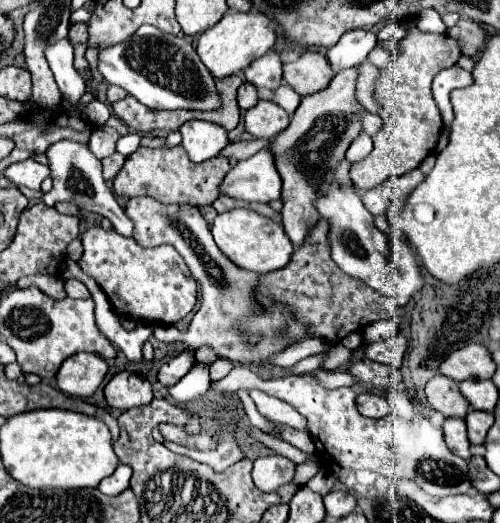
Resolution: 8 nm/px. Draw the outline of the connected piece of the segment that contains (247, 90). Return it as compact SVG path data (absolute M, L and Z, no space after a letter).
M244 82L240 88L238 88L238 106L240 110L250 110L256 102L258 102L258 94L256 94L256 88L252 88L252 84Z

